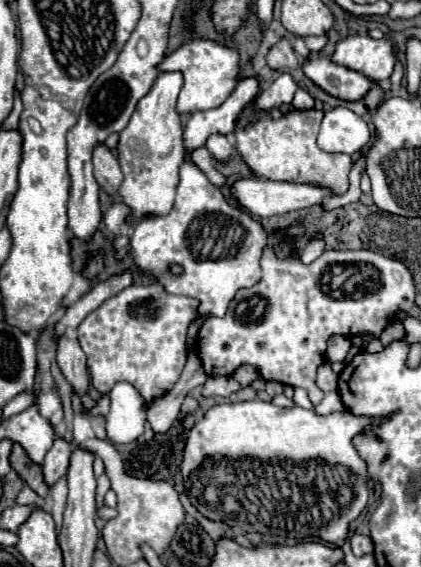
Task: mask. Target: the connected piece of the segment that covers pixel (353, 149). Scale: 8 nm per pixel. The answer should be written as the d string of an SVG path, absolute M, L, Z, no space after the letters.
M335 107L325 113L317 145L329 153L353 155L371 139L367 123L347 107Z

